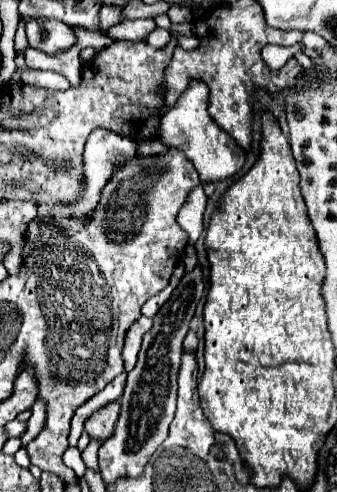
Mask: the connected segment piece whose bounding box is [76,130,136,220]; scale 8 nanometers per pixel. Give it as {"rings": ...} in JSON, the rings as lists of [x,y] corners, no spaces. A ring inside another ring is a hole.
{"rings":[[[96,130],[92,132],[92,136],[88,136],[88,142],[86,142],[86,152],[84,152],[84,178],[86,178],[86,190],[84,190],[84,196],[78,200],[78,216],[82,216],[82,220],[86,218],[92,218],[94,216],[94,210],[100,202],[100,194],[104,190],[104,186],[110,182],[110,178],[114,176],[116,170],[124,168],[132,158],[136,156],[136,142],[128,140],[128,138],[122,138],[122,136],[116,136],[114,132],[108,132],[108,130]]]}

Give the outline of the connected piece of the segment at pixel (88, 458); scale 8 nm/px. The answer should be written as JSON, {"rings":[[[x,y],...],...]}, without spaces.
{"rings":[[[90,440],[88,448],[82,452],[82,460],[86,462],[86,466],[90,466],[90,468],[94,468],[94,470],[98,470],[98,448],[100,448],[100,446],[102,446],[102,442]]]}

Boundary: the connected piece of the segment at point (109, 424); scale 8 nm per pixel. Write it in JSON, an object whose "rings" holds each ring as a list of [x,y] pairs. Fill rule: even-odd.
{"rings":[[[110,402],[104,408],[100,408],[98,412],[94,412],[88,420],[86,420],[86,430],[92,438],[110,438],[114,432],[114,424],[118,420],[118,412],[120,412],[120,402]]]}

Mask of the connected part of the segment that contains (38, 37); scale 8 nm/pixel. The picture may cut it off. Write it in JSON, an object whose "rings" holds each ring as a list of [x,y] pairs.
{"rings":[[[32,18],[26,22],[26,34],[32,48],[46,54],[60,54],[76,44],[74,30],[56,18]]]}

